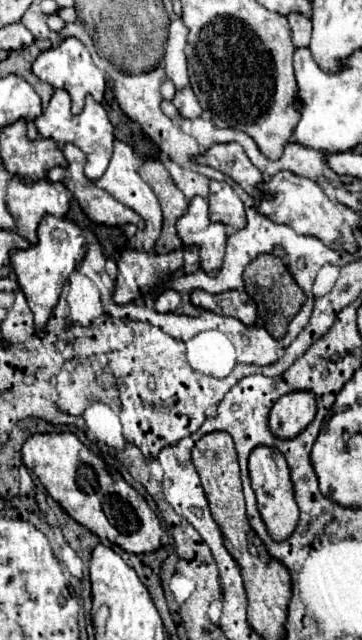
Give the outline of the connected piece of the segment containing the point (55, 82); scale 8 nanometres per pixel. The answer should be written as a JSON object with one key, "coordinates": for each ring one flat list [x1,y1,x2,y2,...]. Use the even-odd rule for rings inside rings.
{"coordinates":[[65,38,57,48,49,48,41,52,33,62,33,72,53,88,67,90,71,96,73,112,81,112,87,94,93,94,93,98,101,102,105,92,105,74,93,64,89,50,77,38]]}

